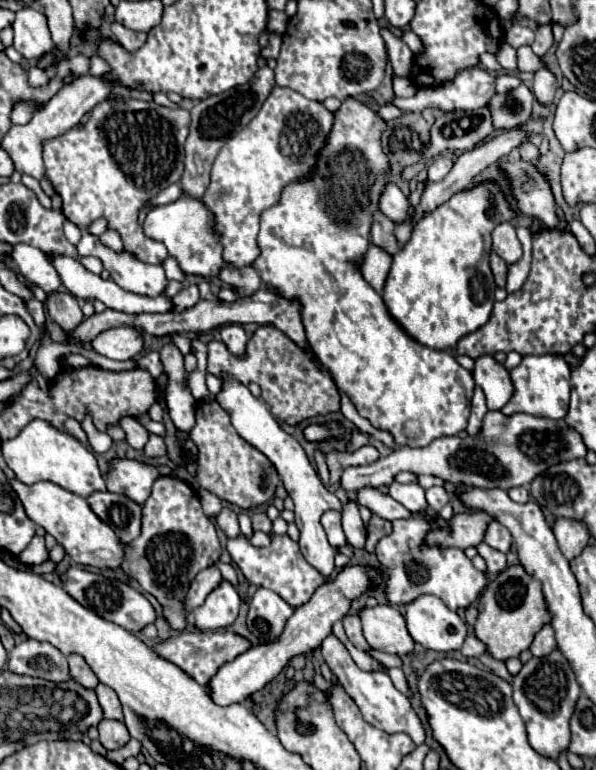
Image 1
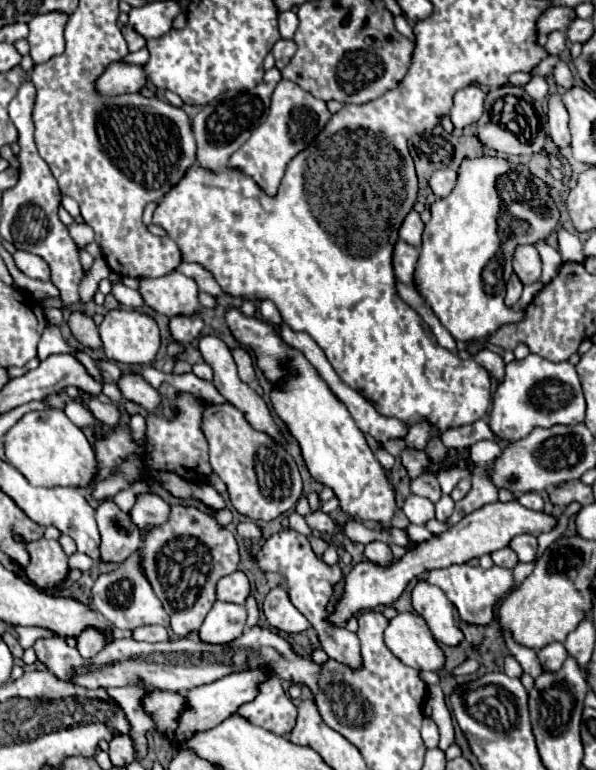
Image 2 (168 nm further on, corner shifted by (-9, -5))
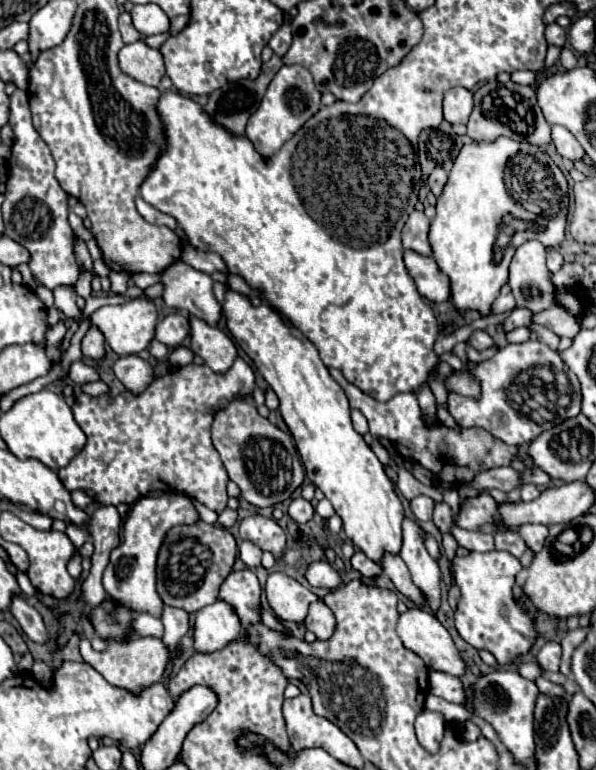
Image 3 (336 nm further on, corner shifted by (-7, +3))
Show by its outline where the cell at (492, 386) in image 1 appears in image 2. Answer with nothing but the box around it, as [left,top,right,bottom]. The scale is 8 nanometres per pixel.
[474,350,504,382]

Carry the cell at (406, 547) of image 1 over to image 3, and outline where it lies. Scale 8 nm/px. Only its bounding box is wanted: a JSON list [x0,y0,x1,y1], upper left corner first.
[450,552,536,664]

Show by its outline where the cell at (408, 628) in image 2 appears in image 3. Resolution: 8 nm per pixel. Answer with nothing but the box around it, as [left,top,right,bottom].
[396,608,466,676]

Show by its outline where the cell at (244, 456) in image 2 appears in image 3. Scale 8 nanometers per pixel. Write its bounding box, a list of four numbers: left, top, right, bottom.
[212,398,304,508]

